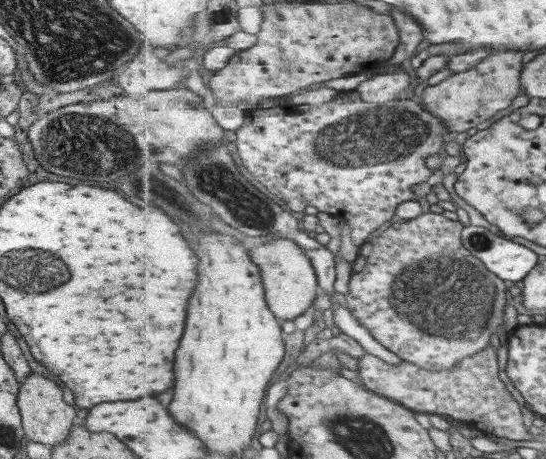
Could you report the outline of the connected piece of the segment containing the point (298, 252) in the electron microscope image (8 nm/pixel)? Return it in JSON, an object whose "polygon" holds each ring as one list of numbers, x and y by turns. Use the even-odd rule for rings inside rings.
{"polygon":[[275,237,271,243,253,247,249,253,253,262,260,268,267,303,278,319,295,320,297,316,311,311,311,306,321,289,313,261,302,246,294,240]]}

